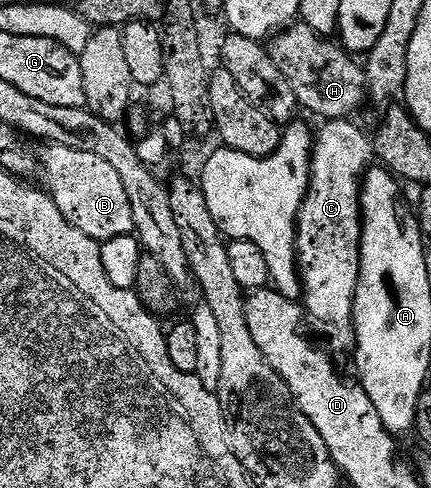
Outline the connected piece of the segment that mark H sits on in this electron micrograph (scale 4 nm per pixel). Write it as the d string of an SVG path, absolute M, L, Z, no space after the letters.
M294 22L288 28L282 28L268 41L269 56L279 66L279 74L287 78L291 90L295 90L295 98L302 109L305 108L313 116L321 116L322 121L343 120L352 117L353 111L367 100L367 81L365 69L360 63L356 64L354 57L332 39L315 34L311 26Z

